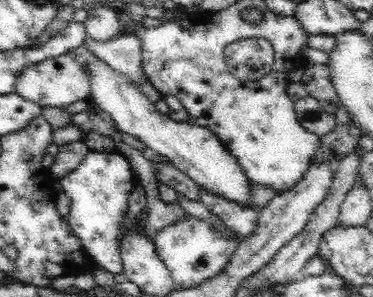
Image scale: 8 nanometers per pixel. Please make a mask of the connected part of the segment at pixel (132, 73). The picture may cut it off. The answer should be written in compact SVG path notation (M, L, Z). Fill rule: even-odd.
M131 31L122 33L111 41L98 41L87 34L82 45L94 57L111 69L125 74L133 83L146 79L142 68L141 45Z

